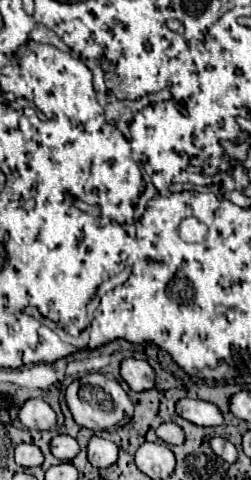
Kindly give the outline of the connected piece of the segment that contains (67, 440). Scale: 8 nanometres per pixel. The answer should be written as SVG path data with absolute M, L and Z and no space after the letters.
M56 435L50 443L50 449L60 461L72 461L80 451L76 439L72 439L70 435Z

